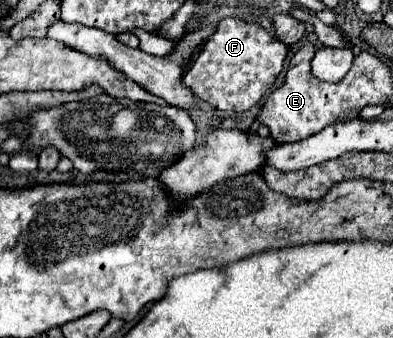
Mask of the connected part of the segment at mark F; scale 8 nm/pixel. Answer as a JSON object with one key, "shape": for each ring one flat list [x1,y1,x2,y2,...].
{"shape":[[226,17,219,22,217,32,203,44,203,50,199,52,199,56,191,62,187,70,187,84,196,96,209,102,211,106,219,110,243,112,255,106,263,98,263,94,273,86,275,78,283,70,283,62,285,62,288,51,288,46,269,34,258,23,236,17]]}

